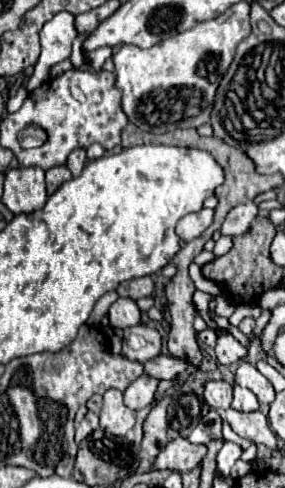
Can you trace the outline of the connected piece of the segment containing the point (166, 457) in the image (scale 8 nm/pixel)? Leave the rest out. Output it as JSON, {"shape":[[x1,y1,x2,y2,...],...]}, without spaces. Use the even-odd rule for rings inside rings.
{"shape":[[176,438,168,442,168,446,156,456,156,470,176,470,176,472,192,472,206,456,206,446,190,444,186,438]]}

